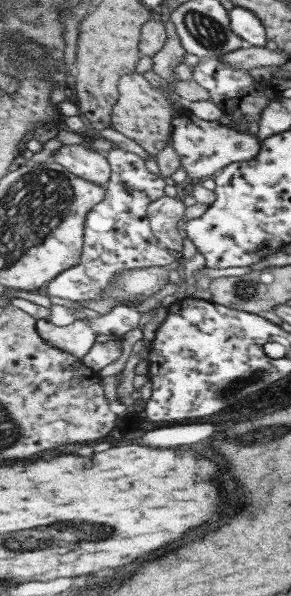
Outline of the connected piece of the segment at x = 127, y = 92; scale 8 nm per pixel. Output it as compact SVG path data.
M145 74L125 75L120 79L119 92L119 102L113 111L112 128L142 145L148 155L156 158L158 153L170 144L173 134L174 107L172 103L162 91L150 83Z

